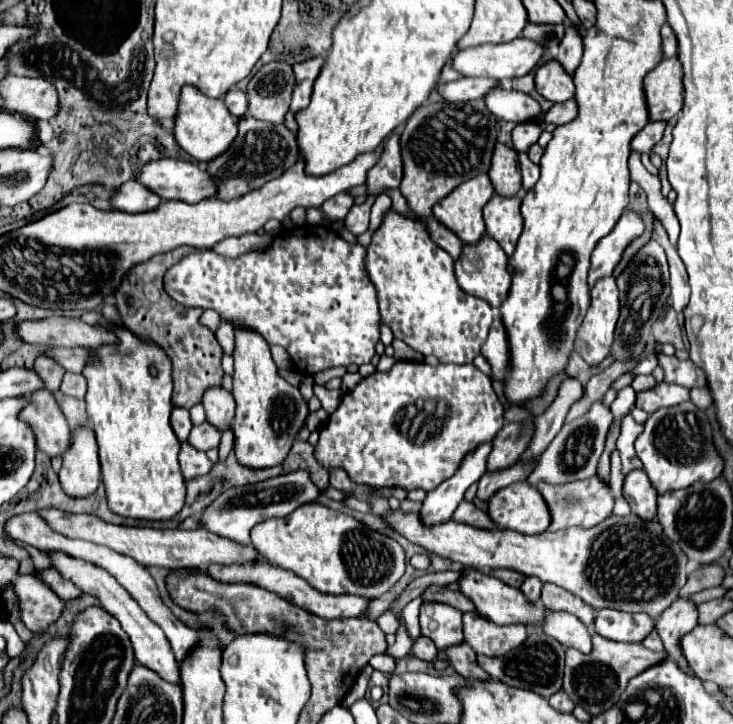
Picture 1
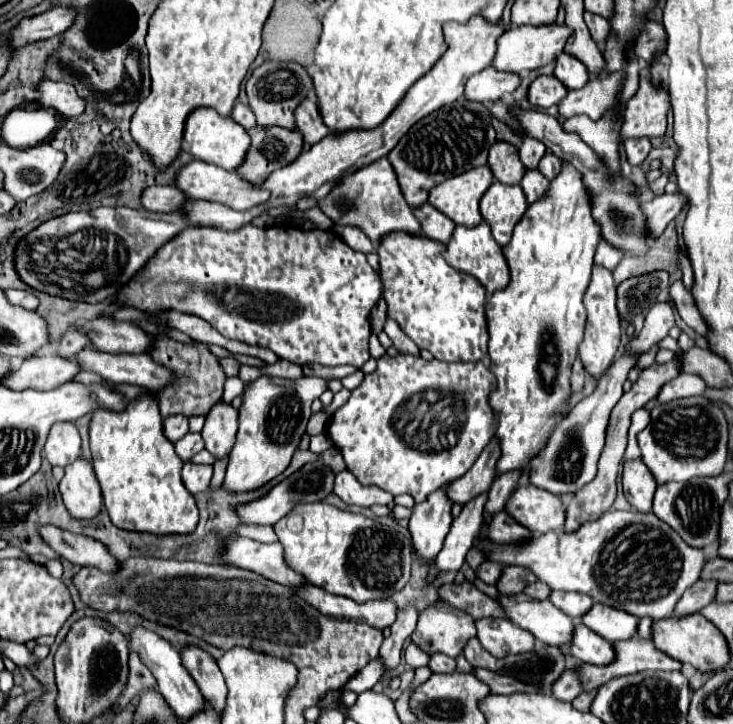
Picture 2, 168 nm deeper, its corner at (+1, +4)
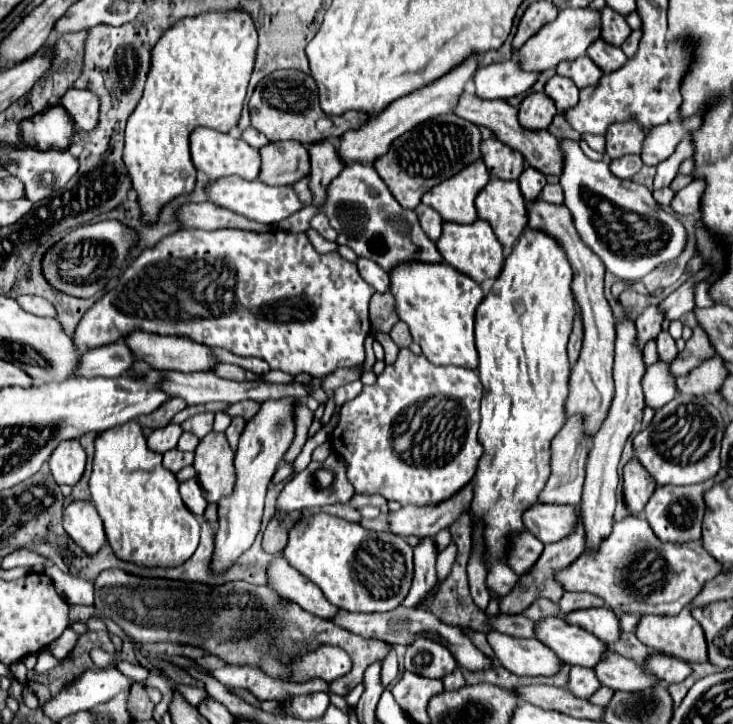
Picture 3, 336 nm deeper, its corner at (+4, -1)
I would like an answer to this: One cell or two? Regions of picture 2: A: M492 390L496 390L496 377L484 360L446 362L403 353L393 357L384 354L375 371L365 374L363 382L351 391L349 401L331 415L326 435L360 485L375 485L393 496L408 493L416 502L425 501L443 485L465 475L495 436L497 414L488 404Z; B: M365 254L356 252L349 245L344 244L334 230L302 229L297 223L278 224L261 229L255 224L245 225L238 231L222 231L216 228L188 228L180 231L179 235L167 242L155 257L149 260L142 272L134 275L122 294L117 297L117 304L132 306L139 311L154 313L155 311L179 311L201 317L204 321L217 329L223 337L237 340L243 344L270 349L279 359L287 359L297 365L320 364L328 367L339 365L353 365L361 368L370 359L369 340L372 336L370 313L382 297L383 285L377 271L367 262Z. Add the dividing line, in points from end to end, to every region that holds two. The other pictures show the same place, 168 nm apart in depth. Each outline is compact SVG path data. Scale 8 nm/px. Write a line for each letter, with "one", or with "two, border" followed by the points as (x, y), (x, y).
A: one
B: one

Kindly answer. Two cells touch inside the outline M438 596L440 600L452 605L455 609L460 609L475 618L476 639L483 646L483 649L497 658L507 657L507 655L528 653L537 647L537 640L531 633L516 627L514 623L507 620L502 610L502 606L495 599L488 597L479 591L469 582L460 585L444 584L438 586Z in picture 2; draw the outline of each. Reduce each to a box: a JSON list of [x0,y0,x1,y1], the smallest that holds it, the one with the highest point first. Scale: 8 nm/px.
[[438,582,505,620],[475,617,537,658]]

